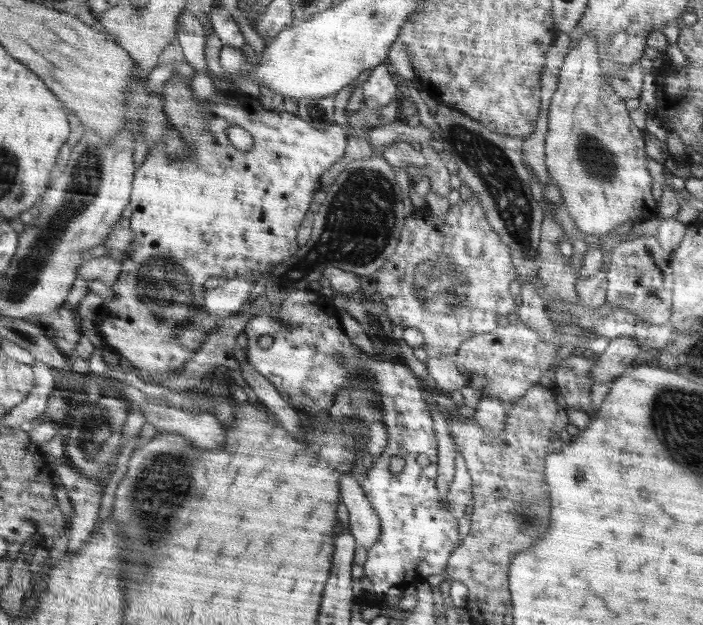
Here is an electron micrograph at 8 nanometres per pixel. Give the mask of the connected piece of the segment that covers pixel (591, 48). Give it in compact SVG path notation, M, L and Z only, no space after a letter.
M587 34L568 45L558 76L558 87L547 112L546 166L552 184L560 188L563 206L584 234L602 236L624 222L644 223L656 218L659 202L652 198L652 178L644 166L644 138L628 116L624 100L602 76L597 38Z

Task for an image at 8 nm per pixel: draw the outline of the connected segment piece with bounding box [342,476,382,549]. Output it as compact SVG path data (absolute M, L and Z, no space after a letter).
M346 476L346 500L350 512L350 528L356 544L364 548L373 548L381 535L381 526L377 512L374 512L364 490L358 486L354 476Z

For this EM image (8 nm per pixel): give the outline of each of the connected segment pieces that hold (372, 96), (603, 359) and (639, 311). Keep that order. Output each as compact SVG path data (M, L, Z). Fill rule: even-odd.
M382 63L372 69L372 74L362 83L363 104L366 108L381 109L383 106L390 104L394 100L397 91L397 82L392 78L393 72L388 63Z
M627 336L610 339L605 351L597 354L596 364L591 370L591 379L610 383L632 367L642 345L635 338Z
M654 235L635 236L620 242L612 251L610 263L605 266L608 279L605 302L611 304L611 310L626 309L627 312L633 312L637 319L650 324L661 325L670 322L674 287L671 266L666 262L670 259L670 254L661 247L660 241Z

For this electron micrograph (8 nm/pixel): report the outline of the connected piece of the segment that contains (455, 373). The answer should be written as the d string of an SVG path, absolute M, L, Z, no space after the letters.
M450 356L448 358L428 357L426 364L432 388L448 394L453 390L461 391L465 387L465 378L455 367L456 363L453 360L454 356L452 358Z

